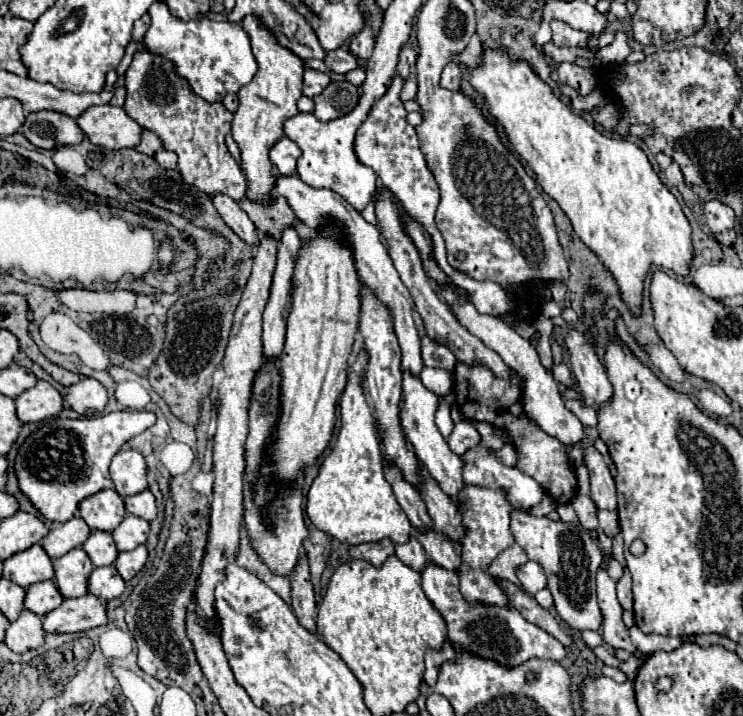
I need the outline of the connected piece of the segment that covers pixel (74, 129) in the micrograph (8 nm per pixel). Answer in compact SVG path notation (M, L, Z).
M52 110L28 114L22 126L22 134L34 146L44 150L54 150L58 146L72 146L84 140L84 132L80 130L80 126L76 126L74 118Z

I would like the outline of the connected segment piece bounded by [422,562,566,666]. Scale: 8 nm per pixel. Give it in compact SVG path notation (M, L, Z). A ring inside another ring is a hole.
M432 562L422 570L422 588L428 600L438 608L442 618L448 624L448 638L458 650L470 650L484 658L494 658L506 666L516 666L530 658L552 658L564 660L566 648L552 638L542 628L526 622L522 614L514 608L498 608L498 606L482 606L482 604L466 604L458 590L458 576L442 566Z

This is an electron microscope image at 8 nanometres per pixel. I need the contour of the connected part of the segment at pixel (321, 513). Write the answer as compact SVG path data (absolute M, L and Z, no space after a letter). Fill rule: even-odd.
M360 350L340 400L342 426L334 446L330 448L318 470L318 476L310 486L306 514L318 530L338 538L340 542L362 544L390 538L394 544L404 544L410 538L412 524L400 510L400 504L396 502L392 488L382 474L382 440L376 428L374 410L368 406L366 394L362 390L366 360L366 352Z

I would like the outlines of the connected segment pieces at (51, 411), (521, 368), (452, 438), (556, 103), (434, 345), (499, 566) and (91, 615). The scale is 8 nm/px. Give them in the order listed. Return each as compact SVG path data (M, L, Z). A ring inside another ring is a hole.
M38 380L34 388L18 394L14 402L20 422L40 422L56 416L64 408L62 394L44 380Z
M436 286L440 298L450 306L450 310L456 314L456 318L460 318L460 324L470 332L476 334L476 338L480 338L488 348L492 348L496 354L500 354L500 358L520 376L522 380L522 388L524 388L524 398L522 398L522 406L524 406L524 414L528 414L528 418L532 418L548 436L558 438L560 442L564 442L566 446L576 446L586 438L584 426L582 422L564 406L562 396L558 392L556 380L552 378L552 374L542 366L540 356L536 352L536 348L522 338L514 328L510 328L502 318L496 316L486 316L480 314L470 298L460 298L460 294L456 294L454 288L448 286L448 290L440 290L440 286Z
M462 420L462 422L454 424L454 430L452 430L452 434L448 436L446 442L448 442L448 446L450 446L450 450L454 454L460 454L462 456L472 446L470 440L480 442L480 434L474 428L470 428L470 424L466 420ZM470 432L472 432L472 436L470 436Z
M484 50L482 66L472 68L470 82L480 94L484 94L492 116L496 116L496 120L504 126L514 150L528 162L528 166L536 174L538 186L542 186L542 190L558 202L558 206L570 218L580 240L602 260L602 264L614 276L620 298L634 316L640 316L642 312L644 280L650 274L652 266L672 270L678 276L686 276L690 272L694 258L690 222L684 216L674 194L662 184L662 180L650 166L642 148L628 140L602 136L592 124L576 116L570 106L558 100L548 84L544 84L526 62L512 62L504 50Z
M428 336L422 338L422 362L424 366L432 366L432 368L444 368L448 372L454 370L456 366L456 356L442 344L430 340Z
M510 546L492 562L490 574L498 580L510 580L512 584L516 584L522 590L520 580L516 578L516 570L520 570L520 566L524 566L524 562L528 562L524 548L522 546Z
M92 596L68 598L56 610L44 616L44 630L46 632L84 632L96 626L106 624L106 608L102 602Z

